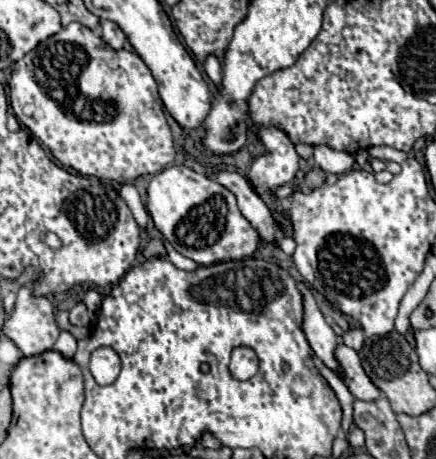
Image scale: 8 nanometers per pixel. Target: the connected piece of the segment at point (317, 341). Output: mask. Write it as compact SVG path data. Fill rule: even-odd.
M299 284L299 290L305 300L305 318L303 318L303 332L307 336L309 346L313 348L315 356L337 376L343 376L339 372L339 364L335 364L335 346L337 346L337 336L333 334L331 326L325 322L323 314L319 312L311 290L305 284Z

